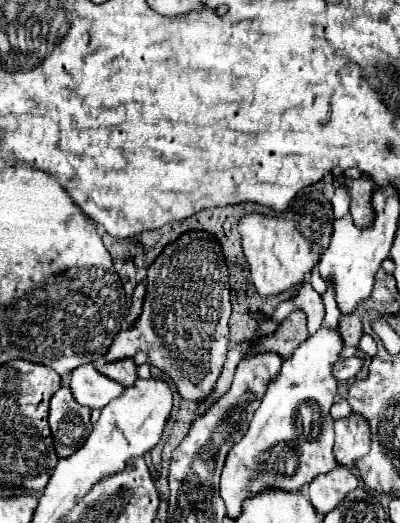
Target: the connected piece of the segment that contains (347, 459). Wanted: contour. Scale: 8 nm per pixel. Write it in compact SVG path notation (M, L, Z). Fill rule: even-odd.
M359 413L335 421L333 453L339 463L343 463L345 467L351 469L351 467L355 467L357 459L361 459L369 453L371 435L367 431L369 431L369 423Z

